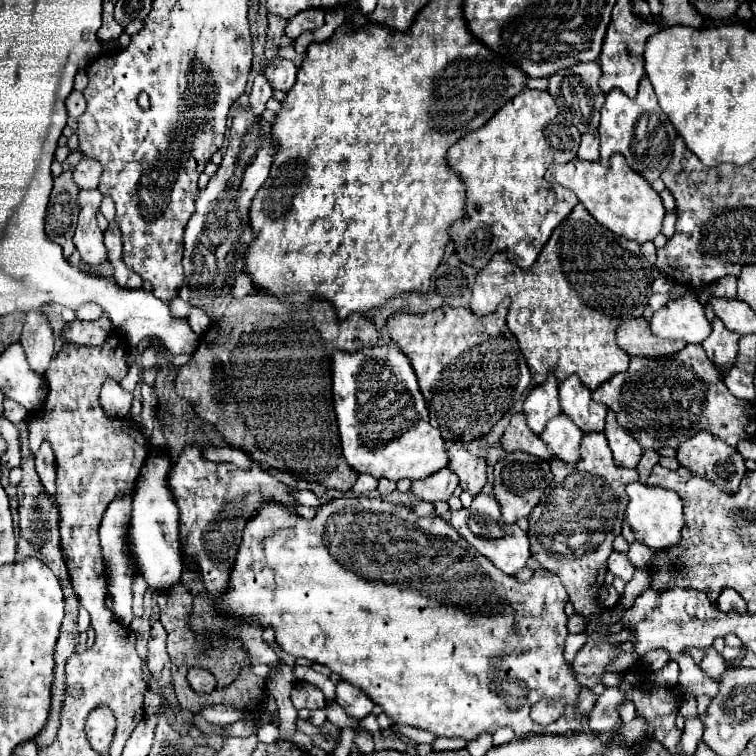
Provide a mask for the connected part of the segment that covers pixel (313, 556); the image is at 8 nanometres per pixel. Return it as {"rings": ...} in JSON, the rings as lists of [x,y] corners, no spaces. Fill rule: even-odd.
{"rings":[[[342,497],[334,499],[332,503],[326,503],[318,509],[316,517],[304,519],[300,517],[292,507],[284,507],[278,501],[264,501],[256,515],[248,519],[240,551],[236,557],[234,571],[230,575],[228,593],[220,599],[222,613],[244,617],[244,619],[258,619],[262,627],[272,625],[276,631],[278,645],[294,655],[294,657],[306,657],[312,663],[322,663],[330,667],[332,673],[338,673],[344,681],[360,687],[376,705],[382,707],[382,711],[400,725],[412,725],[424,731],[430,731],[438,737],[460,737],[466,741],[474,741],[482,733],[494,733],[500,727],[510,727],[516,737],[528,737],[536,733],[552,733],[552,735],[568,735],[584,729],[588,725],[588,715],[582,715],[578,709],[578,693],[582,685],[578,683],[578,677],[570,663],[564,659],[564,643],[568,637],[568,617],[564,613],[564,605],[568,603],[566,589],[562,587],[560,579],[546,571],[538,569],[532,579],[526,583],[518,581],[514,575],[506,575],[498,571],[486,559],[484,555],[478,555],[474,547],[466,543],[454,531],[454,527],[444,521],[442,517],[430,515],[430,517],[416,517],[412,511],[408,511],[402,505],[392,505],[380,497]],[[540,697],[564,697],[566,699],[566,713],[552,725],[538,725],[530,719],[530,707]]]}

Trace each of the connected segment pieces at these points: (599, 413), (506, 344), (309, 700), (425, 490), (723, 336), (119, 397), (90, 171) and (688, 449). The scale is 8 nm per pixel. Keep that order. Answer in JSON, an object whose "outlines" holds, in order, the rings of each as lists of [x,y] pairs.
{"outlines":[[[[570,375],[560,383],[560,405],[584,433],[602,431],[608,409],[604,403],[592,399],[592,391],[580,381],[578,375]]],[[[506,297],[498,305],[498,309],[488,313],[486,317],[474,315],[474,311],[468,307],[438,307],[428,313],[398,311],[388,319],[390,339],[394,339],[394,343],[408,355],[418,375],[422,395],[426,397],[426,405],[430,411],[430,423],[434,423],[434,427],[438,427],[442,431],[442,437],[448,441],[458,439],[462,443],[470,443],[486,435],[532,385],[532,375],[520,351],[518,339],[506,325],[508,305],[510,299]]],[[[296,683],[292,689],[292,703],[296,709],[322,709],[324,703],[324,695],[320,689],[316,689],[314,685],[308,683]]],[[[448,467],[432,473],[426,479],[412,481],[412,493],[424,501],[448,501],[448,497],[458,487],[458,475]]],[[[714,317],[712,333],[708,339],[704,339],[702,347],[712,361],[716,361],[720,367],[728,367],[738,353],[738,339],[738,333],[726,329],[726,325],[718,317]]],[[[106,379],[104,385],[102,385],[100,403],[102,403],[102,409],[106,411],[106,415],[124,419],[128,415],[130,403],[132,403],[132,393],[128,393],[126,389],[122,389],[118,381]]],[[[82,159],[74,169],[74,181],[80,189],[96,189],[100,183],[102,165],[96,159]]],[[[710,431],[696,433],[676,451],[682,467],[690,469],[702,479],[714,481],[724,491],[734,493],[746,475],[744,457]]]]}

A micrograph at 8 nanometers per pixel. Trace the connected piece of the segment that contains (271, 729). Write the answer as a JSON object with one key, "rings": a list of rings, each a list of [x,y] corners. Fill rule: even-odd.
{"rings":[[[266,723],[258,729],[256,735],[262,743],[274,743],[274,741],[278,741],[278,727],[274,723]]]}

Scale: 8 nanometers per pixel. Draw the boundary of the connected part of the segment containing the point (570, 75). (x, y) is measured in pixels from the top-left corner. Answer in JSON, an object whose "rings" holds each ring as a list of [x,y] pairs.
{"rings":[[[590,61],[590,63],[574,63],[568,69],[556,71],[550,77],[550,85],[548,85],[548,93],[554,97],[554,101],[558,103],[558,109],[582,131],[592,131],[594,127],[598,127],[600,121],[600,107],[604,105],[604,93],[598,87],[598,79],[602,77],[600,65],[598,61]]]}

